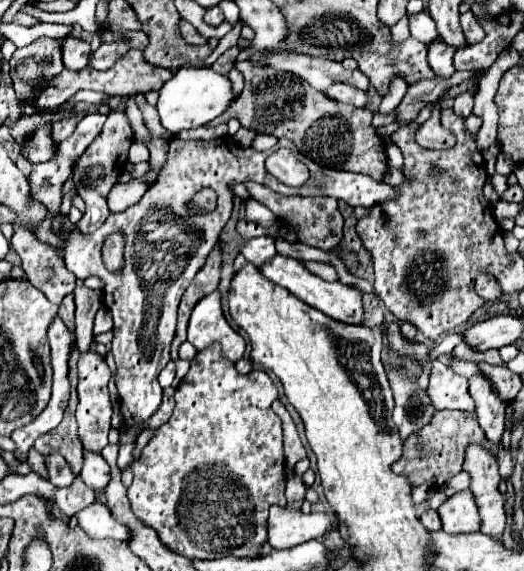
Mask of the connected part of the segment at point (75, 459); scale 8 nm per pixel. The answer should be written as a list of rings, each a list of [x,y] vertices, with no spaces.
[[[71,357],[69,359],[69,381],[71,381],[71,397],[69,397],[69,405],[67,411],[63,415],[63,421],[49,431],[47,435],[39,437],[35,441],[35,449],[43,455],[49,457],[53,453],[61,453],[67,461],[71,461],[73,471],[79,473],[81,471],[81,463],[83,463],[83,447],[77,439],[77,421],[75,421],[75,407],[77,407],[77,393],[75,393],[75,385],[77,385],[77,359],[79,357]]]

